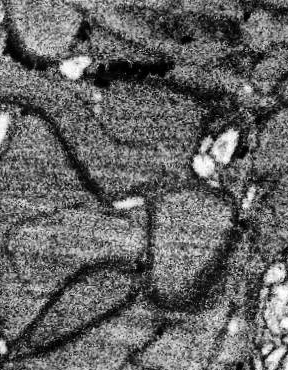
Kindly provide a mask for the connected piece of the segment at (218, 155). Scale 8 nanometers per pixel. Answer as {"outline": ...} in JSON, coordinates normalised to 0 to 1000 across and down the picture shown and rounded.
{"outline":[[[799,341],[785,351],[771,351],[750,373],[743,373],[743,389],[729,400],[729,422],[750,432],[750,443],[764,454],[792,449],[819,416],[833,395],[833,346],[826,341]]]}

